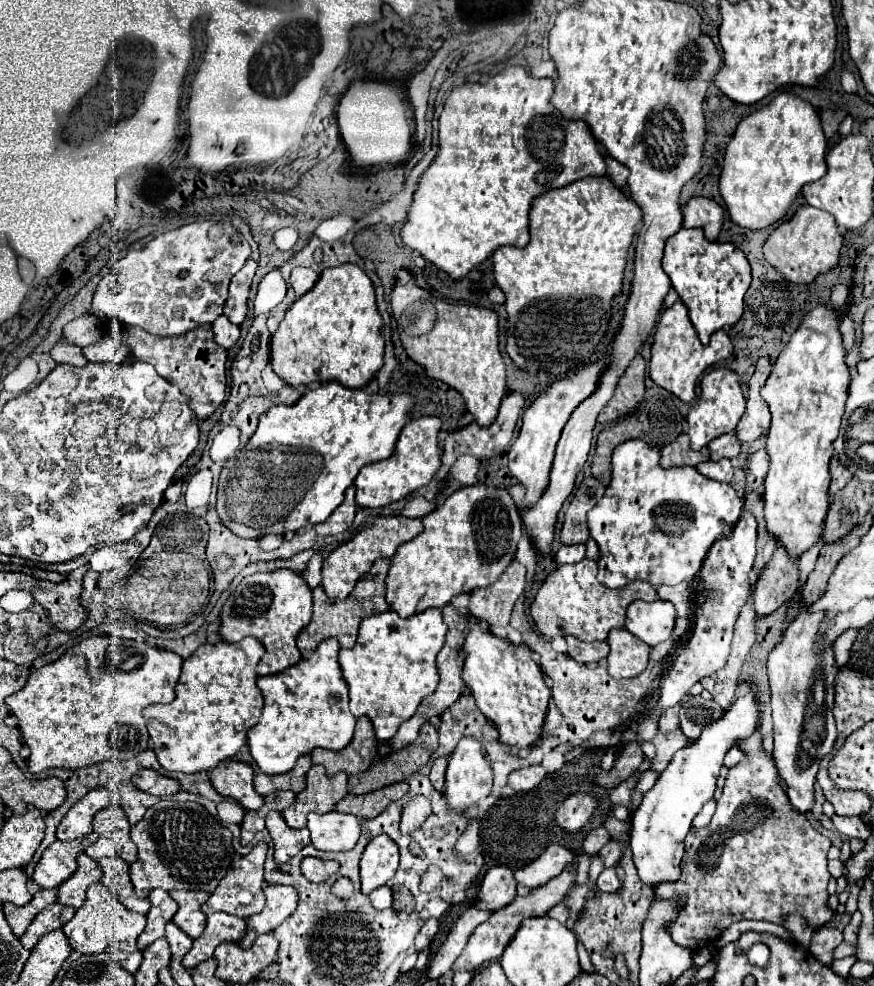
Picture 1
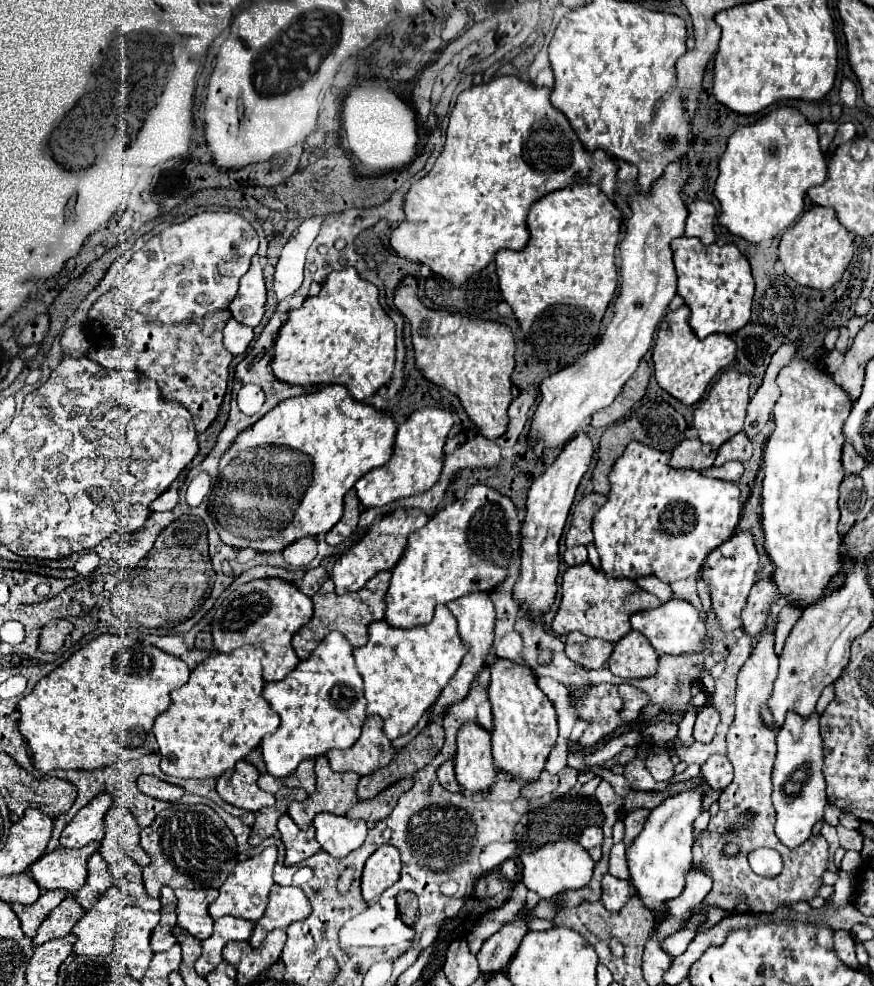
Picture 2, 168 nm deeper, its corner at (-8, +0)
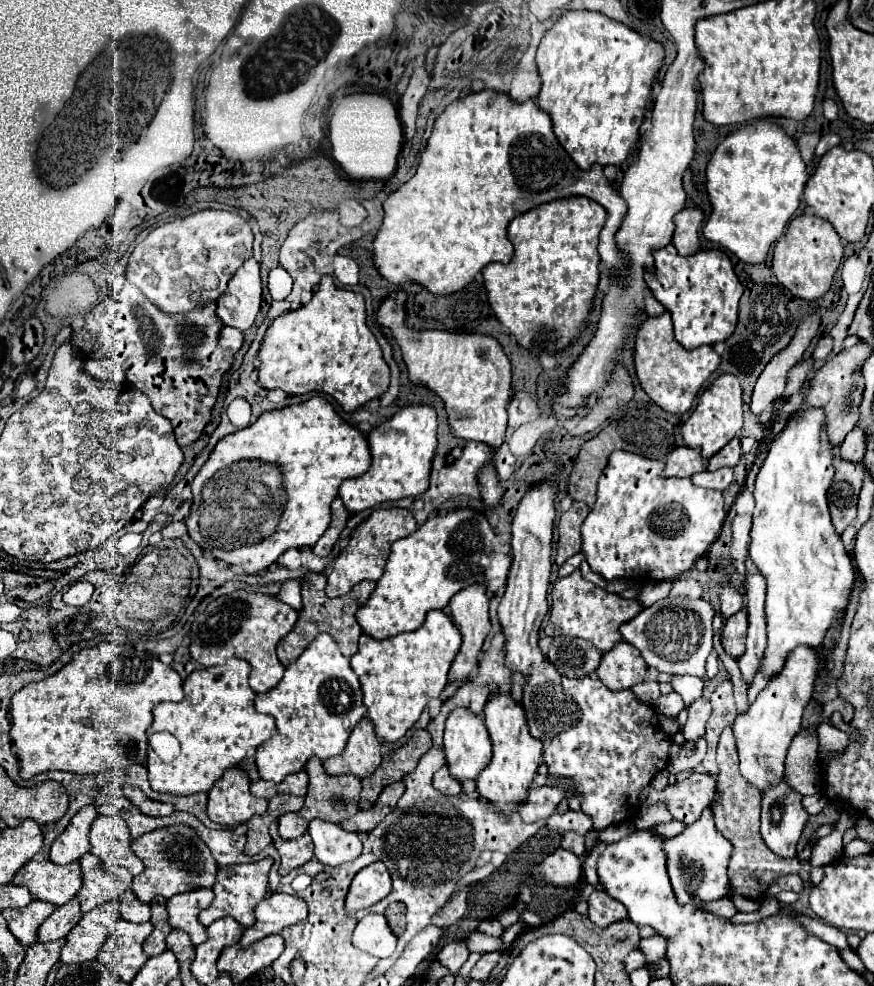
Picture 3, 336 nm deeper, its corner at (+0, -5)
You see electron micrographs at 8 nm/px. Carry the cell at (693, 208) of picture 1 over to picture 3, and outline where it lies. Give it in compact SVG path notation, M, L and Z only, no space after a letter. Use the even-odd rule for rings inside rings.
M683 209L675 217L673 243L681 255L693 255L699 251L699 231L703 225L703 209Z

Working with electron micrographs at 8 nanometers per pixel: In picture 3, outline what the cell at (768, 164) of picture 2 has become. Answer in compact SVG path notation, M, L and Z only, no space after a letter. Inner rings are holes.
M755 121L739 127L719 143L707 165L707 195L713 211L703 227L703 235L709 241L727 247L745 263L763 263L769 247L785 233L787 223L799 209L807 179L807 165L797 149L797 143L781 125L773 121Z

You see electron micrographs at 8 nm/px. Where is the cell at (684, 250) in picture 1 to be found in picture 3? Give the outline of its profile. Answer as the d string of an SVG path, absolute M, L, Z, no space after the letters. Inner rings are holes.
M675 245L655 251L653 257L655 273L647 275L647 285L653 291L653 297L671 313L675 339L685 349L725 341L737 327L737 305L743 293L743 285L739 283L729 257L719 249L697 251L695 255L683 257L677 253Z

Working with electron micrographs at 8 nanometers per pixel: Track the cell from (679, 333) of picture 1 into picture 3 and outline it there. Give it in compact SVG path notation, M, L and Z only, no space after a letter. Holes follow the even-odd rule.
M671 313L649 317L639 325L635 339L635 367L637 377L643 391L669 413L685 413L691 409L701 385L709 379L709 375L719 367L721 357L711 345L703 345L699 349L687 351L673 337Z

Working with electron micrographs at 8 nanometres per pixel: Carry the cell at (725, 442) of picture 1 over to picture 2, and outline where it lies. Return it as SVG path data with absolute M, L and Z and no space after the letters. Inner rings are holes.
M739 432L739 434L735 434L731 440L727 440L727 444L723 444L723 446L719 448L715 466L723 466L723 464L729 462L729 460L747 462L747 460L751 458L751 454L753 454L753 448L751 448L749 438L745 436L745 432Z

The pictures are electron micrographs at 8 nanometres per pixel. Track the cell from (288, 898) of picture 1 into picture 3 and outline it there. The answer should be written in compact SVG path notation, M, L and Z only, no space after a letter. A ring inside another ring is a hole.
M269 893L255 907L255 925L247 927L239 945L249 947L261 937L281 933L285 927L307 919L307 905L303 899L287 893Z

